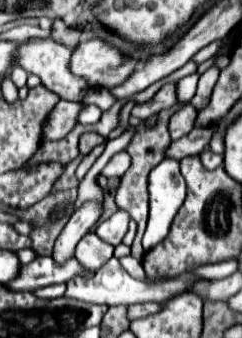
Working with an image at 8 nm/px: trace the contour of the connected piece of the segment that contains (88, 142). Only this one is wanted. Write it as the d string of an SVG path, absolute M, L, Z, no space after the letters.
M83 133L81 137L79 137L79 151L81 151L81 155L87 155L95 145L99 145L99 143L103 143L105 139L99 135L99 133Z

